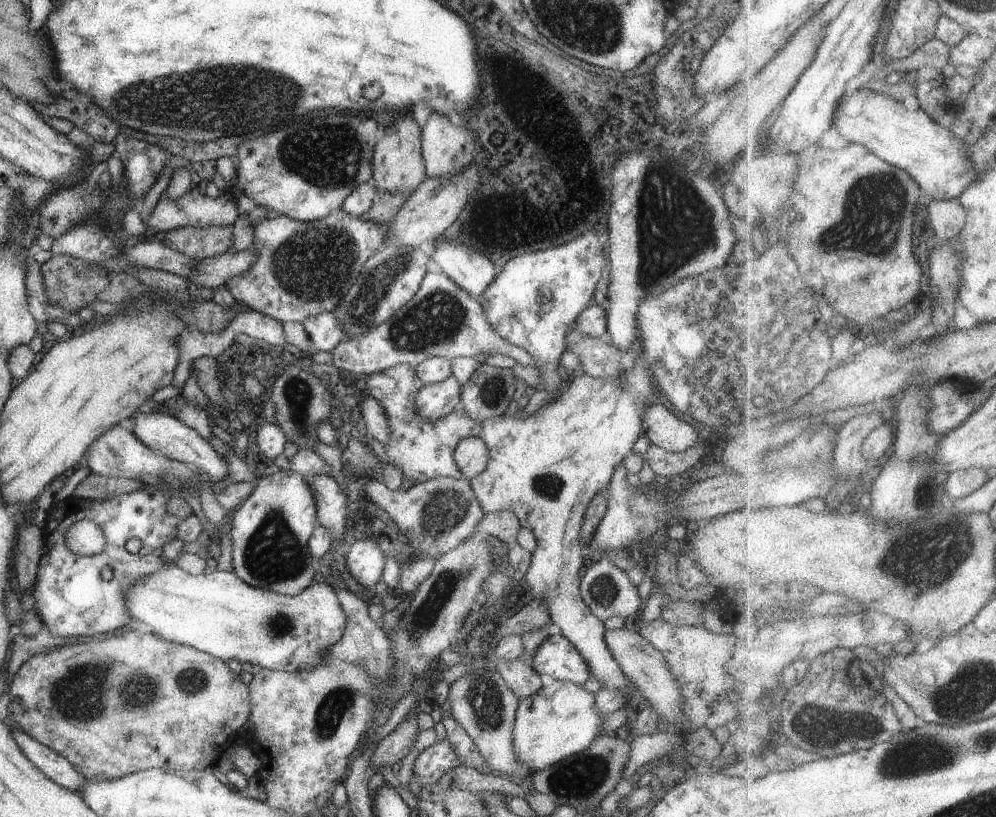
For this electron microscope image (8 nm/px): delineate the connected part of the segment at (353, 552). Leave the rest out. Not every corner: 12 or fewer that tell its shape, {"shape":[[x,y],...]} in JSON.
{"shape":[[356,540],[346,570],[373,592],[386,556],[376,542]]}

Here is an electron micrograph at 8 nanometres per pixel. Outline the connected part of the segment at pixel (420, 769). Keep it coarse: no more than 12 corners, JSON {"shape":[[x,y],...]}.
{"shape":[[441,734],[416,758],[420,788],[459,766],[456,750]]}

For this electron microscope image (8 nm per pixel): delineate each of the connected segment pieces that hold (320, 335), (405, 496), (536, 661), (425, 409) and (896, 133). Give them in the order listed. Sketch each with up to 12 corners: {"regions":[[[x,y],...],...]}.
{"regions":[[[334,312],[301,323],[314,352],[331,351],[346,338]],[[438,477],[367,497],[438,560],[463,543],[484,510],[470,479]],[[552,635],[532,668],[555,680],[583,685],[584,658],[564,635]],[[454,375],[416,394],[422,420],[438,420],[460,406]],[[844,96],[836,126],[934,200],[980,176],[971,144],[922,107]]]}

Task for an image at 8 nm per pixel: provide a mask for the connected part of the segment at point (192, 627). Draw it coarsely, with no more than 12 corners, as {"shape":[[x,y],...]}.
{"shape":[[173,562],[136,580],[131,622],[256,669],[312,670],[348,620],[298,596]]}

